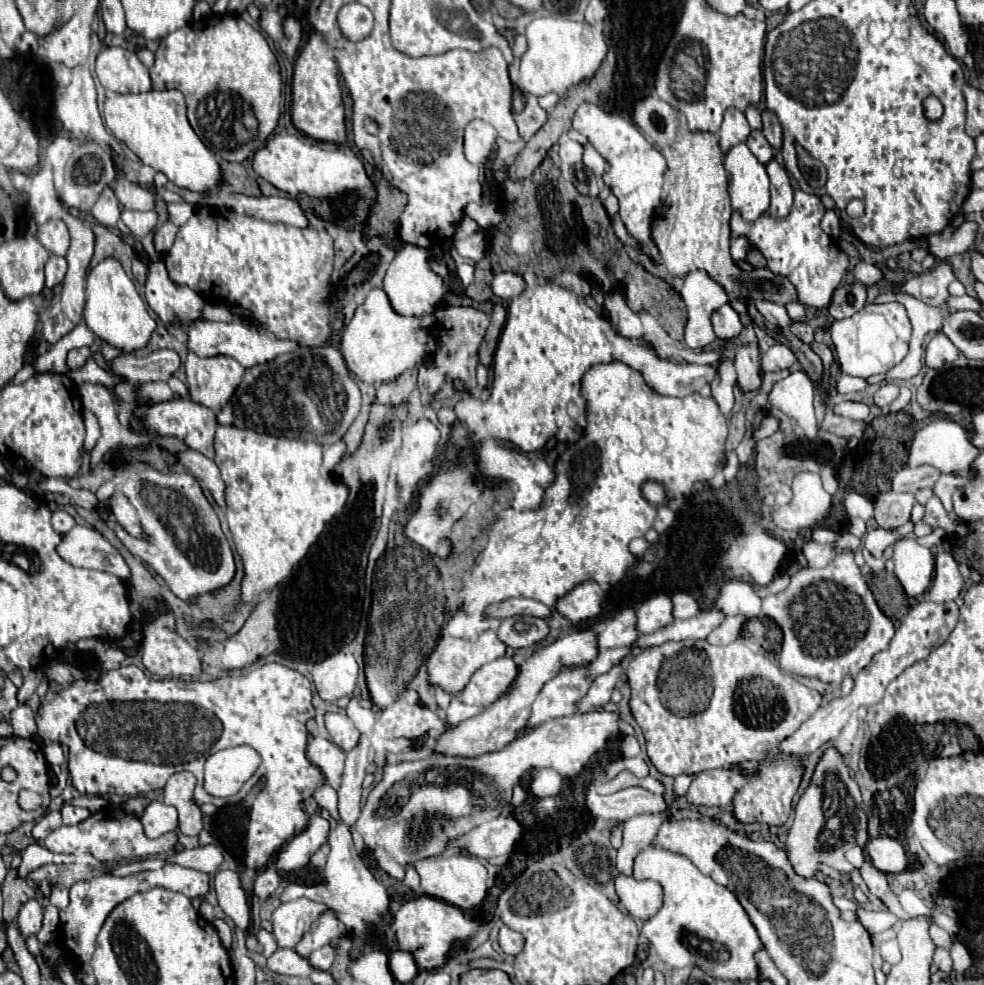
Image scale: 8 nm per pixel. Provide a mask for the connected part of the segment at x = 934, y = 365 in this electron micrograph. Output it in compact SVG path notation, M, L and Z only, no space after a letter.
M938 331L928 343L928 367L930 369L940 369L944 363L956 361L958 355L960 355L958 349L942 331Z

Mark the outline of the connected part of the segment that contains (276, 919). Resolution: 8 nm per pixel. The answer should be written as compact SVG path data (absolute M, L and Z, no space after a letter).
M296 899L290 903L282 903L272 913L272 925L274 925L272 933L278 941L278 947L292 949L310 929L310 925L326 911L330 911L330 907L310 899Z

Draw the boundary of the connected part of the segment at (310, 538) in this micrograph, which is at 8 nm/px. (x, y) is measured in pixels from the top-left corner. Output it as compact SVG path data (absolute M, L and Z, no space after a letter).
M218 425L214 435L214 451L214 461L222 471L222 481L226 485L226 521L244 561L246 575L242 581L242 597L244 601L254 601L260 591L268 591L282 583L292 573L294 565L304 559L308 549L324 531L326 523L346 505L348 487L332 473L322 473L322 445L314 441L294 441L234 425Z

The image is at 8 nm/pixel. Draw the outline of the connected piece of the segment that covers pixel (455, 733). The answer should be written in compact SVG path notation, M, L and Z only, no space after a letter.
M574 631L574 633L568 633L556 639L554 643L546 647L536 649L526 659L518 661L518 675L512 681L510 689L500 699L496 699L492 705L484 707L480 715L448 727L436 739L434 753L452 755L452 757L480 757L484 753L492 753L492 751L500 751L508 747L514 739L518 739L524 733L524 727L530 715L530 705L534 697L538 695L538 691L542 689L542 685L550 677L554 677L562 665L586 665L586 661L594 659L594 653L598 653L598 645L594 645L594 637L596 635L592 631Z

